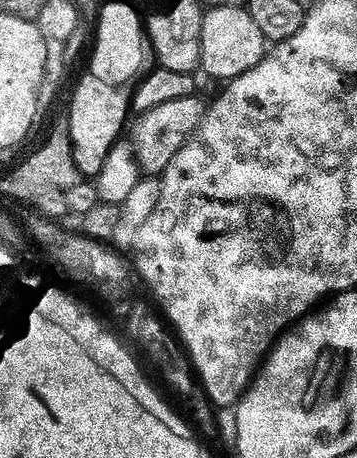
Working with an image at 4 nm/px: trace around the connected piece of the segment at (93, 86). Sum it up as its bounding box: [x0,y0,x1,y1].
[70,73,132,179]

